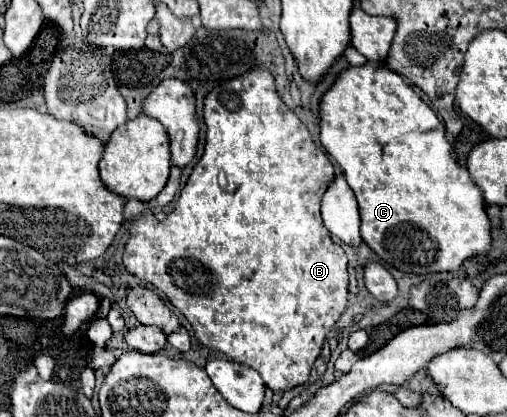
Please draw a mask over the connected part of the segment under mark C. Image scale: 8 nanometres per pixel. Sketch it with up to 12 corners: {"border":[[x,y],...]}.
{"border":[[385,64],[341,72],[321,144],[401,272],[491,250],[445,126]]}

